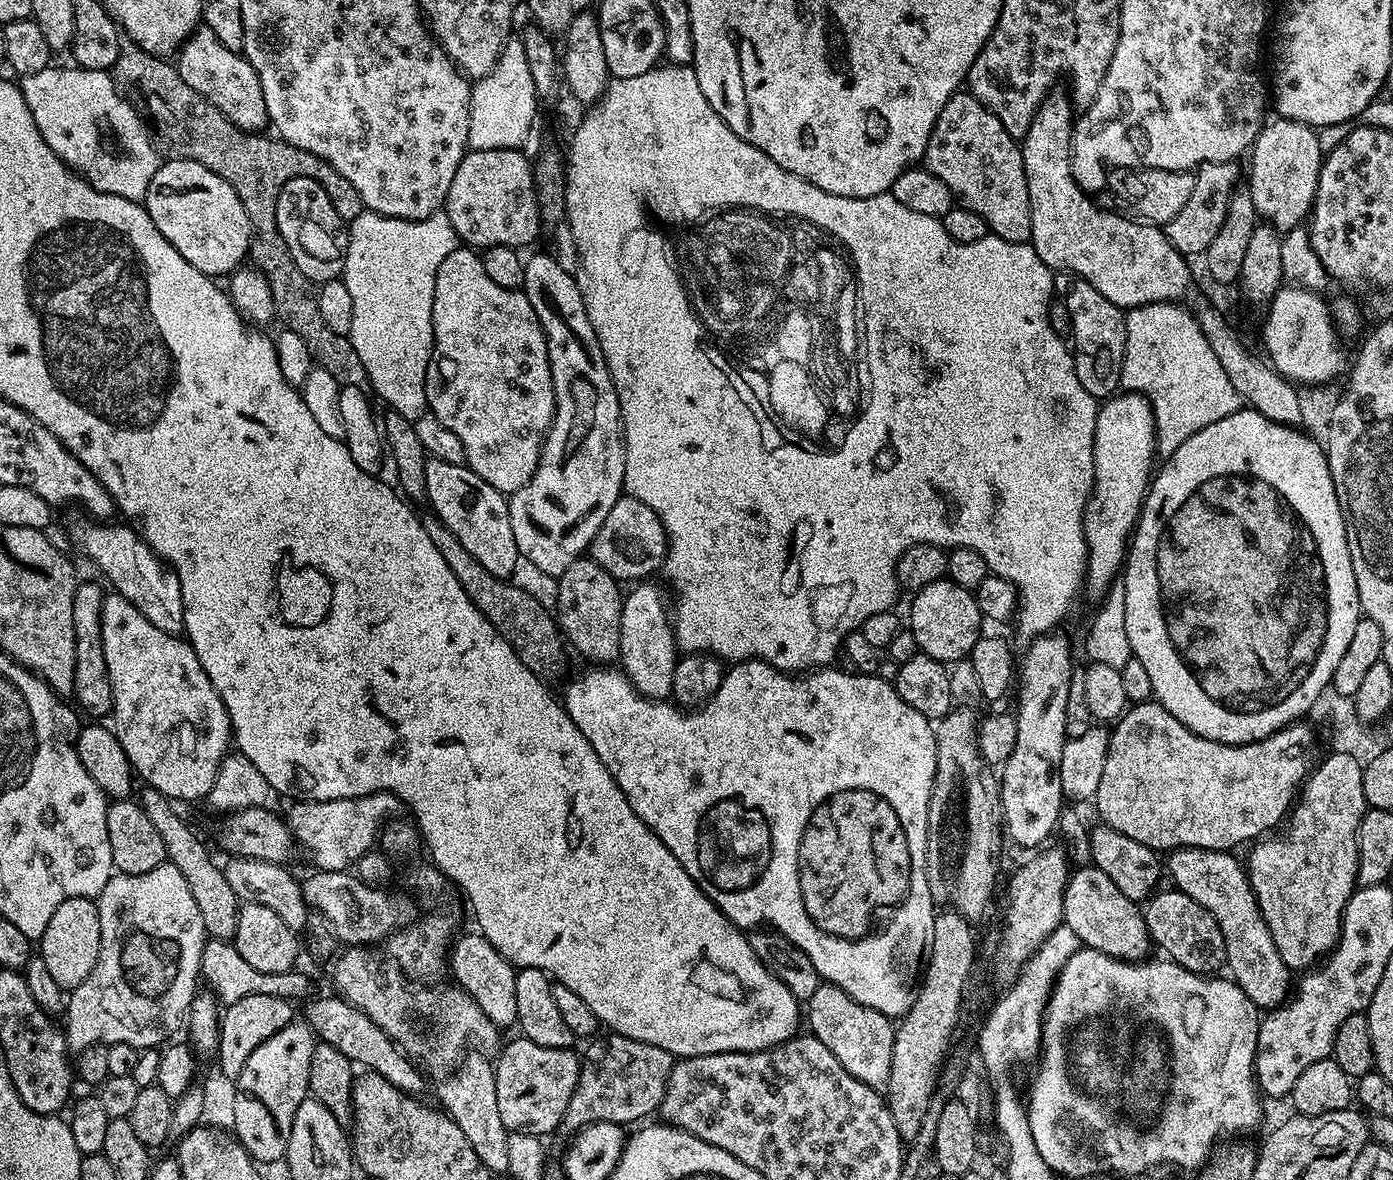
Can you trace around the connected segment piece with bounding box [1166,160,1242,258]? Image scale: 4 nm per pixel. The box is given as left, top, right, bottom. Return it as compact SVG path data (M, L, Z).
M1223 160L1206 162L1195 169L1194 190L1190 194L1190 202L1186 202L1186 206L1182 206L1182 210L1178 210L1176 217L1166 226L1170 242L1184 257L1203 257L1210 242L1214 242L1214 234L1218 234L1222 222L1226 222L1230 198L1242 180L1242 168L1238 165L1236 160Z

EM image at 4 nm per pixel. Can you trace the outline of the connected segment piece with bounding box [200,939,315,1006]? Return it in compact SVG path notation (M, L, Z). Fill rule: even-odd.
M213 939L205 941L200 971L203 981L209 985L207 986L209 991L224 1006L238 1002L251 994L270 994L271 997L295 1001L298 998L307 999L315 993L313 982L308 975L300 972L301 970L295 968L282 971L281 974L264 974L246 962L231 941Z

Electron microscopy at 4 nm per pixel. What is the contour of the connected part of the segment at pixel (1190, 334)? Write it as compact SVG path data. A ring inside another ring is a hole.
M1158 302L1127 309L1126 350L1120 388L1147 398L1156 419L1156 451L1167 458L1208 422L1208 388L1204 388L1204 341L1200 323L1180 302Z

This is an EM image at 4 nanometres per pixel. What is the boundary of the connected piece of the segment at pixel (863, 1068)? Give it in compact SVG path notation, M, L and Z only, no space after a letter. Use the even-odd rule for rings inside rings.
M821 982L813 996L806 1002L806 1024L811 1035L816 1036L842 1062L842 1066L858 1082L877 1090L887 1089L890 1082L890 1054L894 1054L893 1021L870 1006L862 1006L838 986Z

